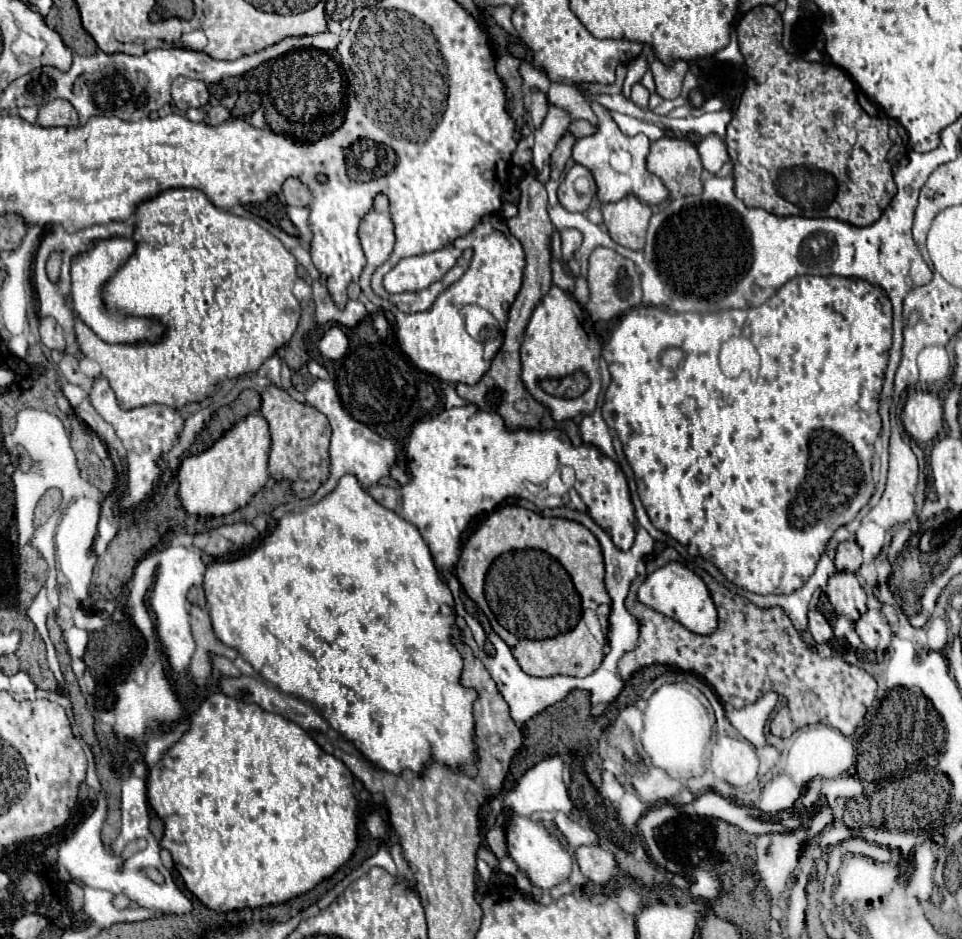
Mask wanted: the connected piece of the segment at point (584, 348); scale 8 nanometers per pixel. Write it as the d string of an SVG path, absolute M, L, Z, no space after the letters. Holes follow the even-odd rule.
M552 285L550 291L543 296L539 306L533 311L529 326L525 330L525 340L520 348L523 374L521 380L529 394L549 408L552 418L565 421L583 414L593 414L597 404L597 396L601 392L601 378L599 378L599 356L601 356L601 343L597 337L591 319L583 312L581 306L567 294L561 292L557 286ZM551 318L551 322L549 322ZM577 318L577 320L575 320ZM577 370L587 372L591 386L581 398L563 400L545 394L539 388L539 380L543 376L567 376Z

